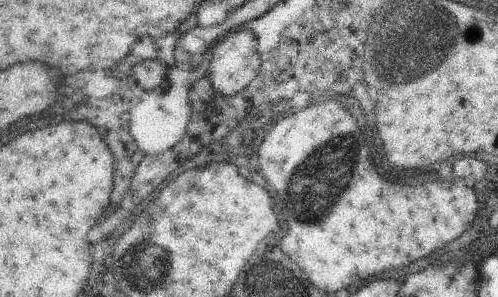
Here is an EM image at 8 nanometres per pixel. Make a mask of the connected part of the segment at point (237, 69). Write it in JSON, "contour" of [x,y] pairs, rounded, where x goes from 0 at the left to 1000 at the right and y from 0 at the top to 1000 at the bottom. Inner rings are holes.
{"contour":[[[462,108],[458,121],[450,121],[450,135],[438,135],[426,155],[426,195],[418,215],[418,242],[414,263],[422,276],[422,296],[430,303],[430,323],[438,330],[466,330],[474,316],[482,316],[502,269],[510,269],[510,256],[522,236],[522,182],[514,175],[514,128],[506,108]]]}

